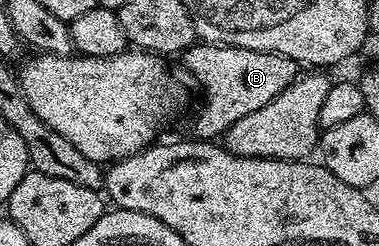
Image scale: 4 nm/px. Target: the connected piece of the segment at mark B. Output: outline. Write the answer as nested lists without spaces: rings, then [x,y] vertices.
[[[195,43],[184,54],[186,69],[198,80],[202,88],[202,106],[194,117],[193,136],[199,141],[214,141],[221,138],[227,127],[236,123],[236,119],[244,119],[252,111],[264,107],[264,103],[272,103],[280,91],[292,84],[299,76],[299,62],[288,59],[279,53],[265,53],[264,51],[252,51],[235,45],[216,45],[213,43]]]

